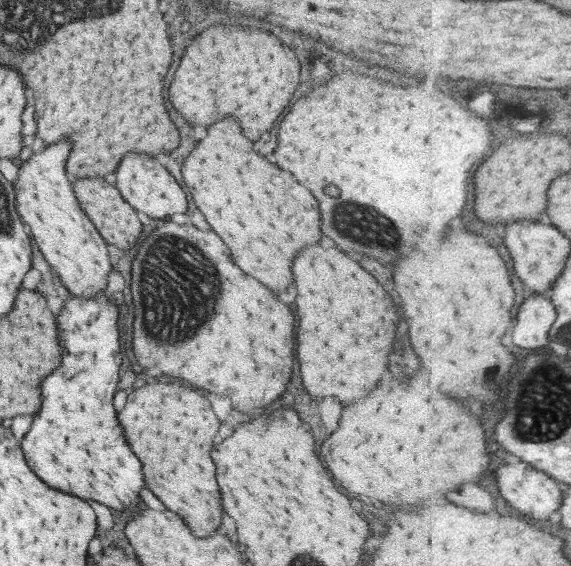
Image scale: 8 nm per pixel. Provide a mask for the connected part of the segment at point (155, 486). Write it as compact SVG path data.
M140 380L136 390L128 396L124 410L118 412L118 420L124 428L124 434L126 434L126 440L132 448L132 452L142 462L146 484L148 484L150 492L156 494L156 498L168 510L182 516L184 522L192 528L194 536L206 538L218 530L220 520L222 520L220 492L218 492L218 484L214 478L216 466L210 458L210 450L214 446L214 436L218 434L220 422L218 422L216 414L212 412L210 402L202 394L204 392L190 390L188 384L180 384L180 380L166 380L166 382L156 380L156 384L144 384Z

